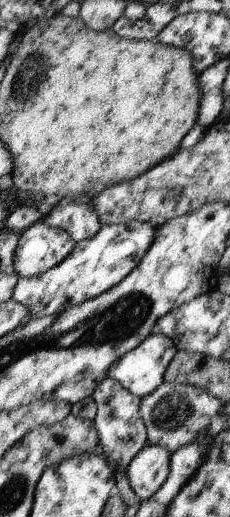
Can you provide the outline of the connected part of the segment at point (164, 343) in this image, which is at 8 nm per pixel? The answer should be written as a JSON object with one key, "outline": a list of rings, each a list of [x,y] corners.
{"outline":[[[154,331],[148,339],[144,340],[134,351],[130,351],[120,361],[111,367],[108,378],[117,380],[132,394],[140,398],[148,396],[156,387],[165,381],[165,372],[177,353],[173,340],[164,333]]]}

